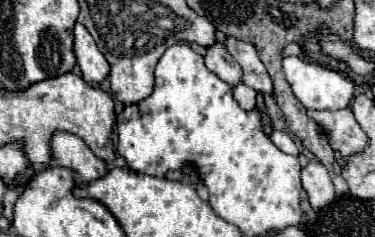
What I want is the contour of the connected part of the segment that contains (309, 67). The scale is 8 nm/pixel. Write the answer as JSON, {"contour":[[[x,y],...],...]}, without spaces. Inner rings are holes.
{"contour":[[[284,57],[284,73],[306,109],[344,109],[354,97],[354,83],[340,71],[306,63],[300,57]]]}

